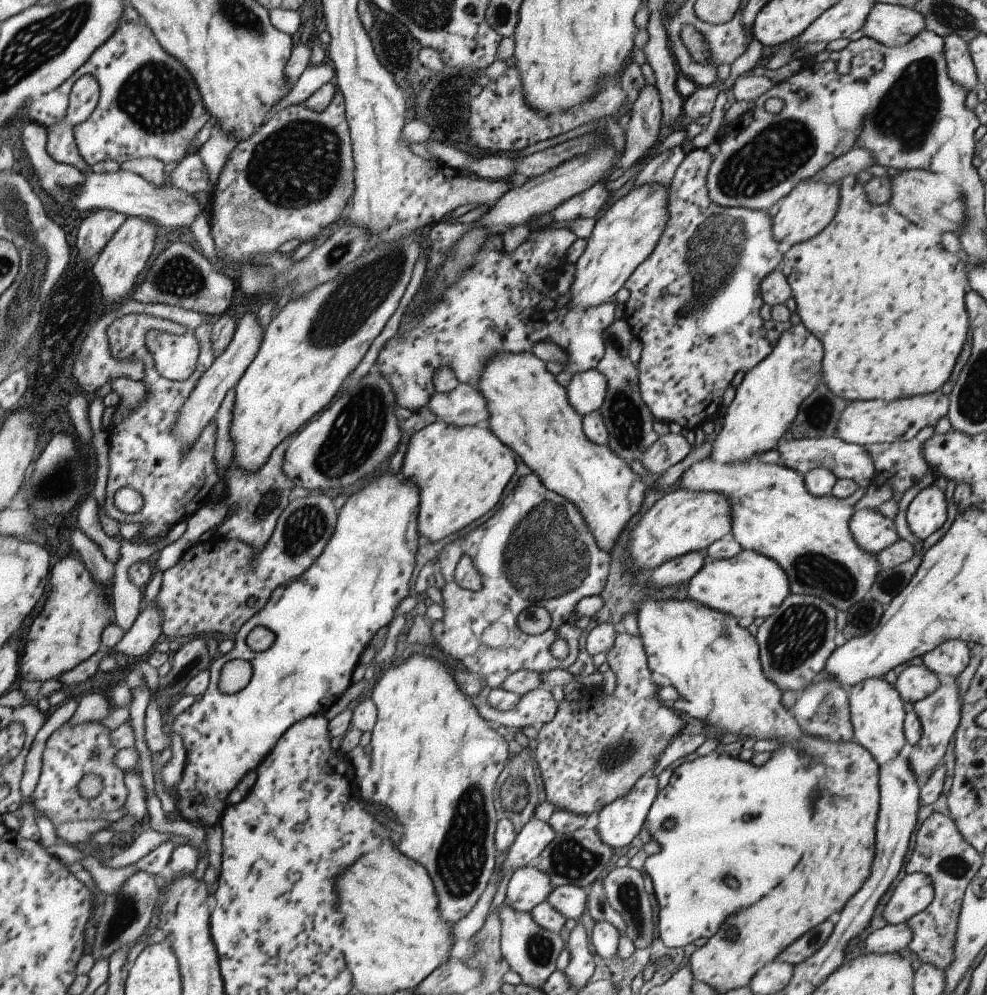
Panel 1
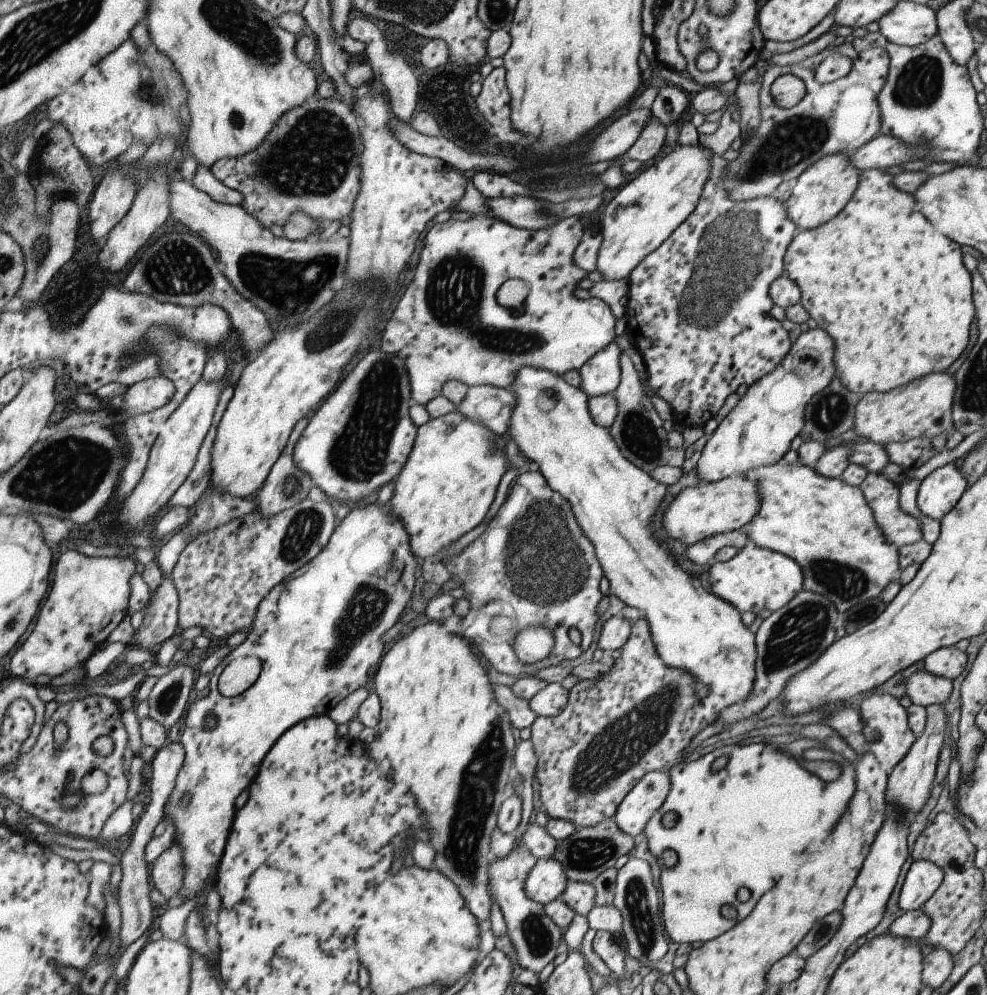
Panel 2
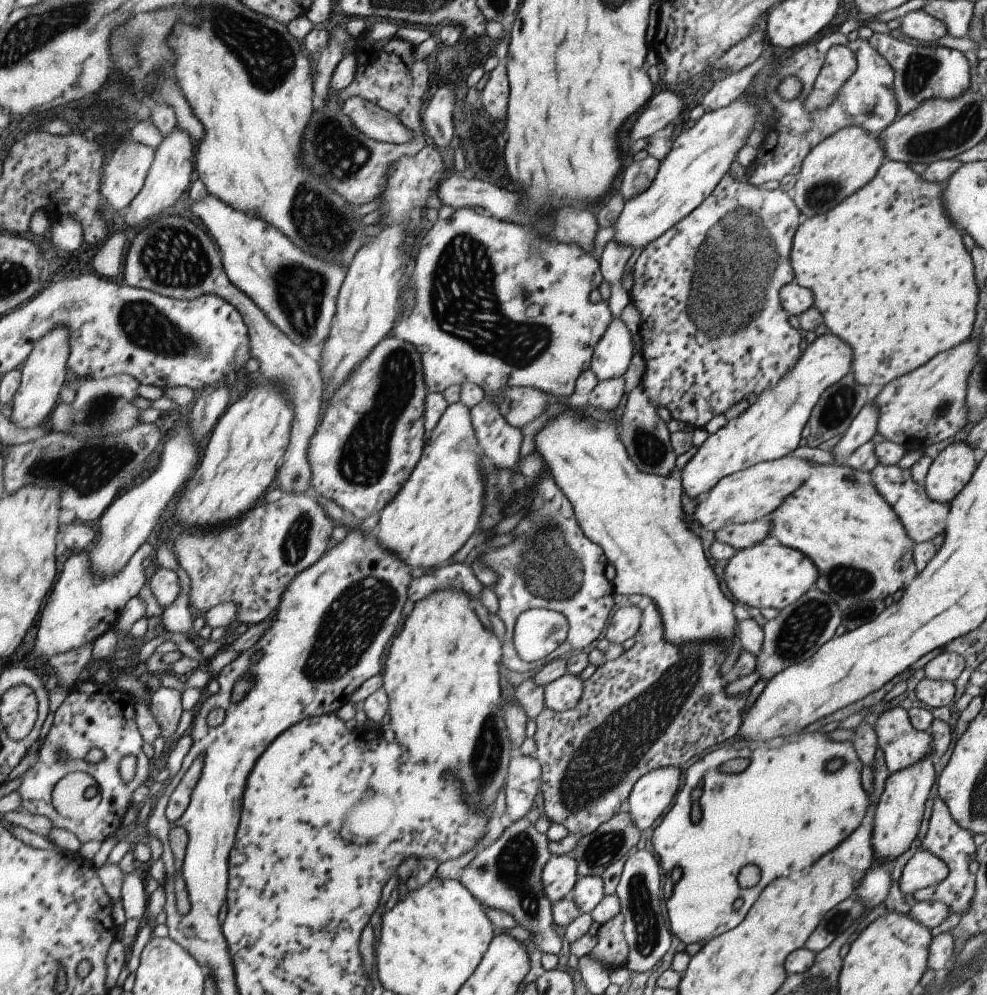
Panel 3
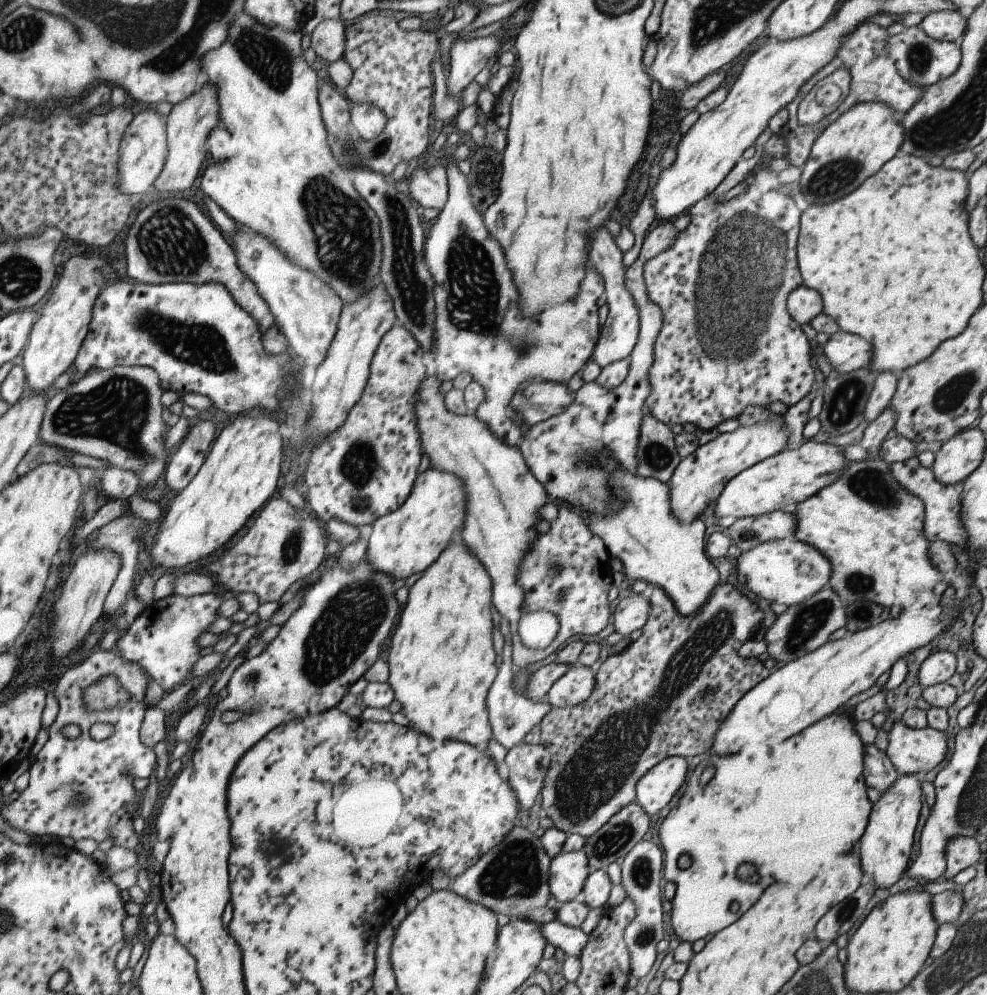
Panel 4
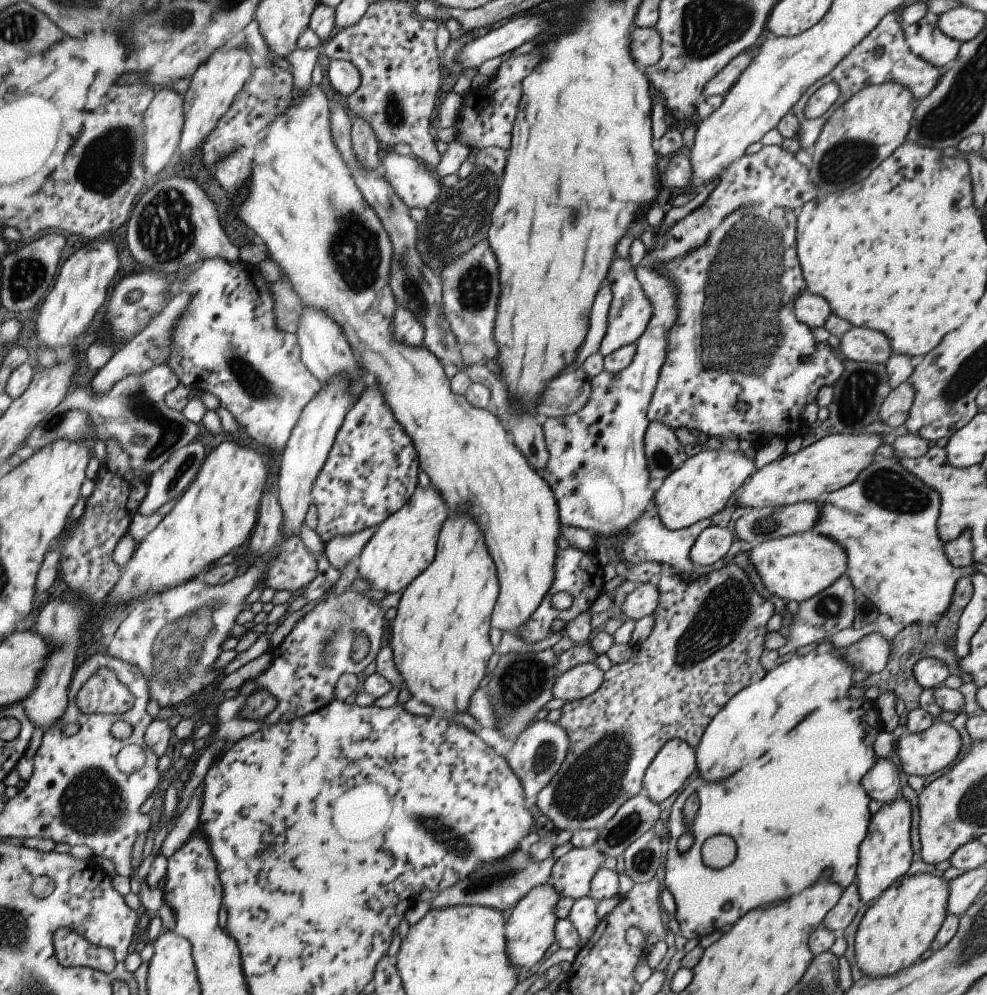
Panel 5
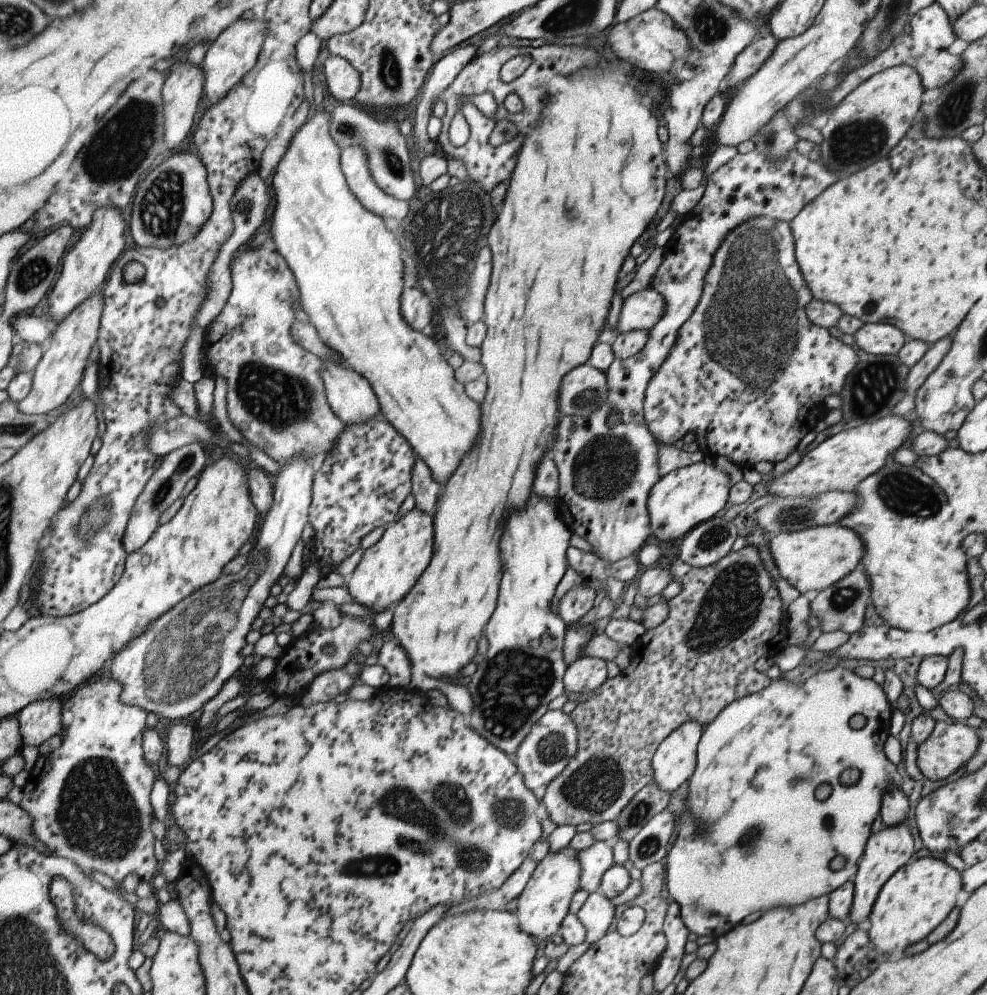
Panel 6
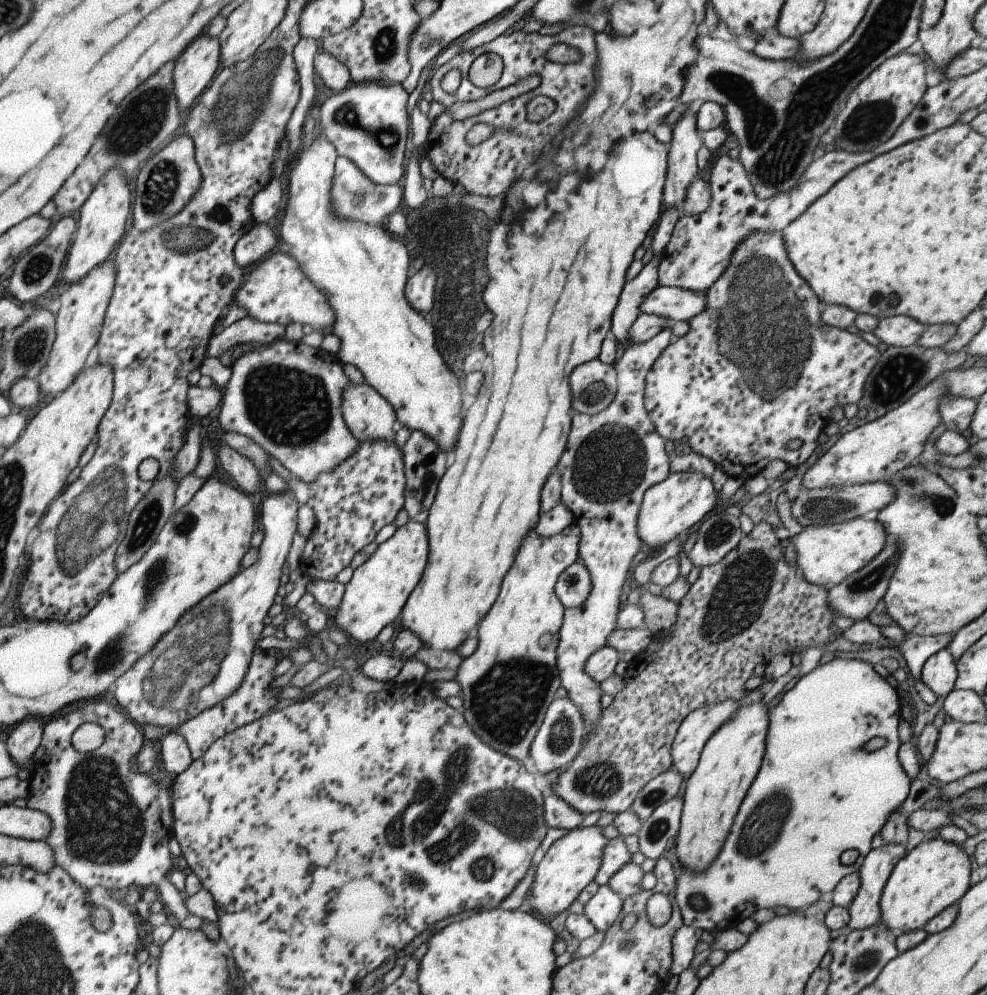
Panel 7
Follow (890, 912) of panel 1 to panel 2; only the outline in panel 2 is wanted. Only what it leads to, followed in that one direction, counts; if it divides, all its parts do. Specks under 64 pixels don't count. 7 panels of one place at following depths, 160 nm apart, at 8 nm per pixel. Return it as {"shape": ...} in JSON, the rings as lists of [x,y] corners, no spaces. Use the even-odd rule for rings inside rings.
{"shape":[[[912,861],[899,888],[899,908],[904,912],[922,908],[941,884],[943,875],[943,871],[931,861]]]}

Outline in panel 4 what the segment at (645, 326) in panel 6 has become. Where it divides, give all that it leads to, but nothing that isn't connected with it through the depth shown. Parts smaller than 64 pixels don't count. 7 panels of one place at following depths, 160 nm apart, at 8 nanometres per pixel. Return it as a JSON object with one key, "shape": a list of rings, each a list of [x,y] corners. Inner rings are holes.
{"shape":[[[601,228],[593,234],[591,240],[591,250],[589,250],[589,262],[593,268],[601,275],[604,284],[605,300],[607,304],[607,316],[600,334],[596,340],[595,350],[593,350],[593,361],[602,369],[605,365],[613,363],[619,359],[629,356],[636,338],[638,337],[638,310],[632,299],[631,293],[624,285],[625,265],[621,261],[622,253],[617,249],[612,236],[606,228]]]}

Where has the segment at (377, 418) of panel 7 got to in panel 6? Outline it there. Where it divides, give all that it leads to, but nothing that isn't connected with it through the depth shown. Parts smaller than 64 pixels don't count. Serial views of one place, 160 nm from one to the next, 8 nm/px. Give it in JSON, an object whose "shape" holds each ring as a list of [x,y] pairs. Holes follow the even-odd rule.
{"shape":[[[323,358],[322,376],[331,408],[345,425],[374,419],[381,412],[374,390],[361,373],[342,363]]]}

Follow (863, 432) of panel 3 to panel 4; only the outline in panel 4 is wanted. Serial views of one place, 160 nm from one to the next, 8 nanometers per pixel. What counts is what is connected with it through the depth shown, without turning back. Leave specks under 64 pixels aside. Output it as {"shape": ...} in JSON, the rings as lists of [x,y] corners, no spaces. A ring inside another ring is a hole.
{"shape":[[[879,371],[876,374],[871,392],[864,406],[863,418],[867,422],[872,421],[881,410],[889,404],[892,394],[895,392],[897,375],[889,371]]]}

